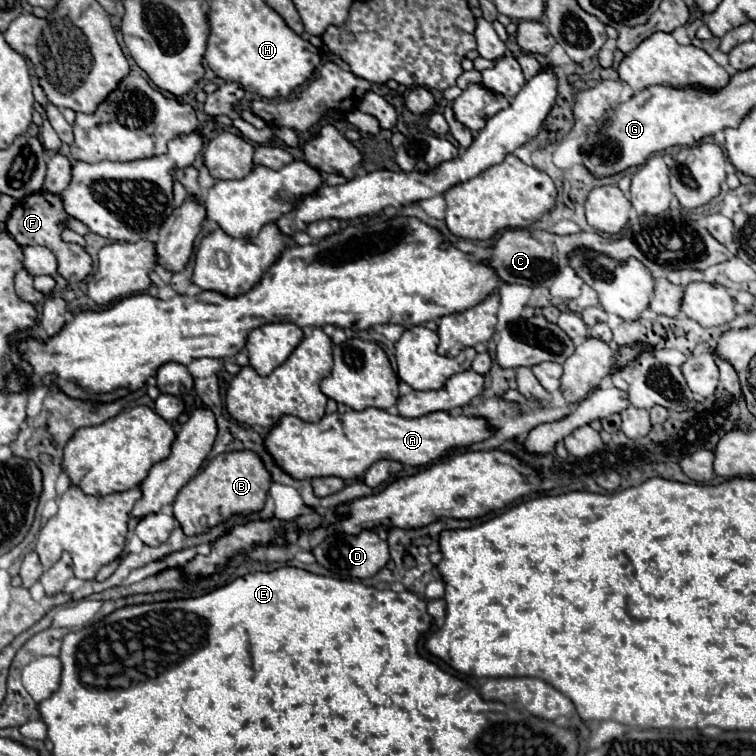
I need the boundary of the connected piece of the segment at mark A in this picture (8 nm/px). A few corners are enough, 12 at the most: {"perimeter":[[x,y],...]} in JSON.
{"perimeter":[[378,408],[282,416],[264,436],[294,480],[428,464],[490,436],[482,418]]}

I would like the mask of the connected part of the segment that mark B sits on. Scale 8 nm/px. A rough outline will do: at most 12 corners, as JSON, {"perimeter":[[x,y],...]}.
{"perimeter":[[254,452],[216,456],[178,492],[188,536],[258,512],[272,478]]}

